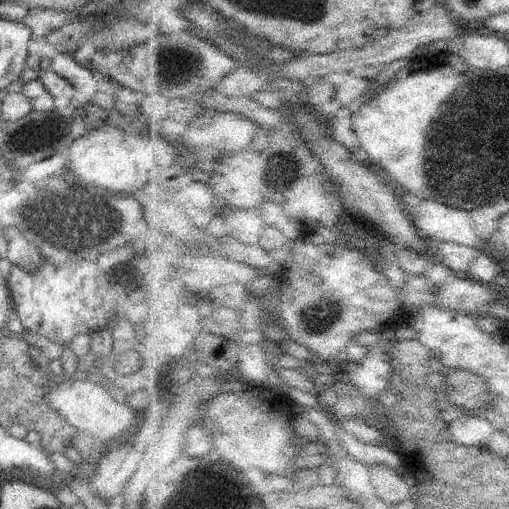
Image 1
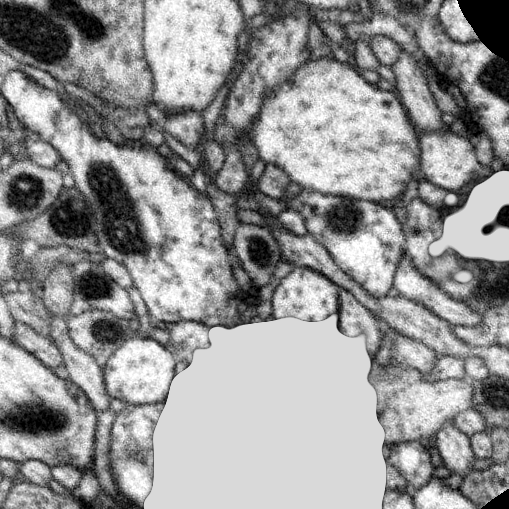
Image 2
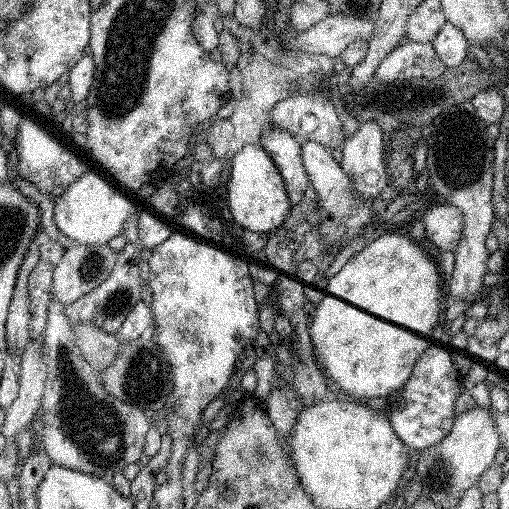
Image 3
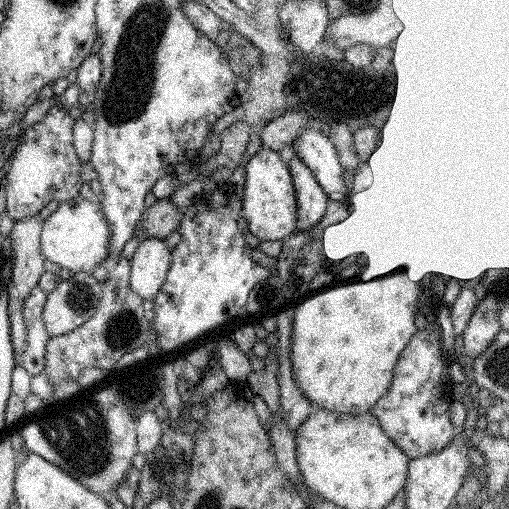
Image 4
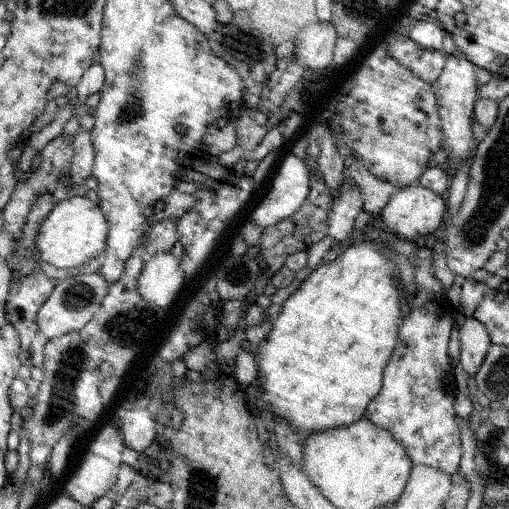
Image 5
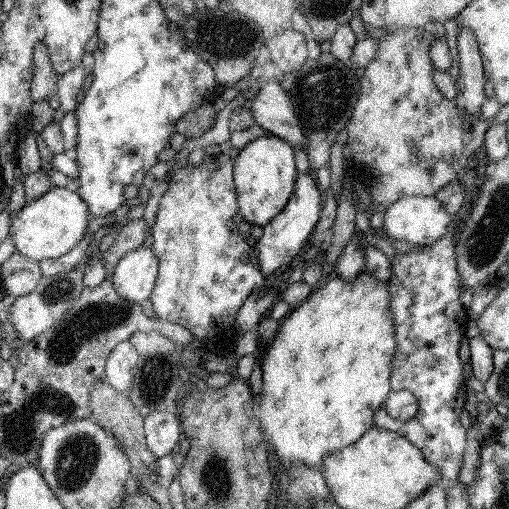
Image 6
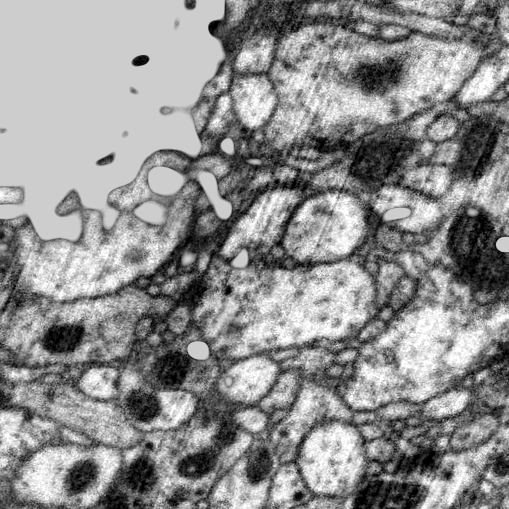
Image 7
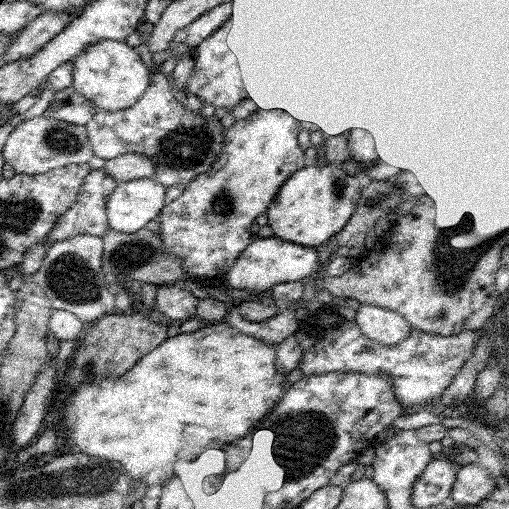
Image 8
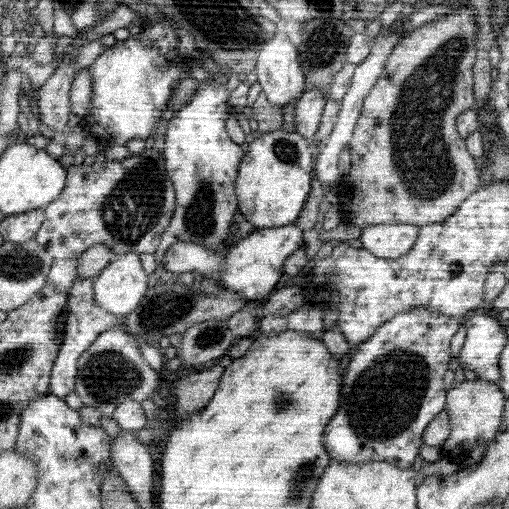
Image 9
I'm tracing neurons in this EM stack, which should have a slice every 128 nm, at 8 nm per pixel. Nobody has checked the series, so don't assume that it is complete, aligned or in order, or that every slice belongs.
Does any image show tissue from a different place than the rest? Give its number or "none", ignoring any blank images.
1

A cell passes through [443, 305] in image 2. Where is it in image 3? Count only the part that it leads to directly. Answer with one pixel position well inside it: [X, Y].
[363, 155]

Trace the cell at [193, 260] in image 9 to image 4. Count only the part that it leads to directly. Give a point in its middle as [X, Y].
[311, 201]

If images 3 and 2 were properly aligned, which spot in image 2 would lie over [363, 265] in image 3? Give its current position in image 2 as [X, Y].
[344, 186]

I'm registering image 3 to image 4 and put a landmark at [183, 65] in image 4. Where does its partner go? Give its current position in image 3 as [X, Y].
[173, 69]

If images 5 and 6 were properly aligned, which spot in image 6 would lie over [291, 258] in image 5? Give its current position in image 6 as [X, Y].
[306, 270]

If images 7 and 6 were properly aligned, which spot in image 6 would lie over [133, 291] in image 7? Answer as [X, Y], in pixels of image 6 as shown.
[245, 380]

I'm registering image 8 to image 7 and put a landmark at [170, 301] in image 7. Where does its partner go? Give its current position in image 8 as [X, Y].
[172, 303]

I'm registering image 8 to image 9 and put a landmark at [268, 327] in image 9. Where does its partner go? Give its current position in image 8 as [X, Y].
[227, 323]

